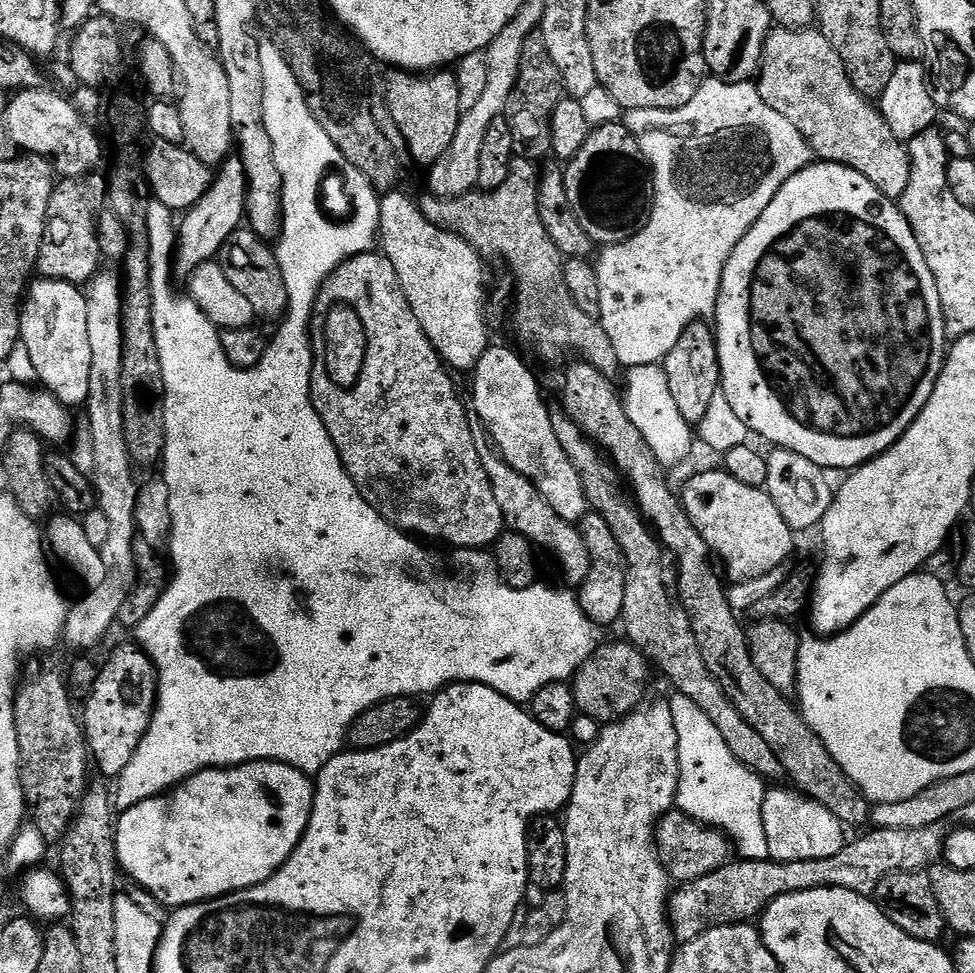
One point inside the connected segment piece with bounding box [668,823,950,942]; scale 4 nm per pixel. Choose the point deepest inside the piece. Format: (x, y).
(739, 892)

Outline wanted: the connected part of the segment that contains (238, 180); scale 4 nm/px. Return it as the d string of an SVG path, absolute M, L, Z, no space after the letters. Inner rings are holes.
M229 158L219 165L210 190L193 208L183 213L178 224L178 243L174 248L174 272L188 278L196 268L221 255L224 244L241 231L248 210L248 179L239 158Z

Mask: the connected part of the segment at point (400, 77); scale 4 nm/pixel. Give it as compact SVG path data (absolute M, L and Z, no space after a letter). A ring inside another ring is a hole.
M403 70L391 73L388 80L388 110L386 116L401 131L404 146L414 161L431 166L437 164L450 150L454 134L458 134L458 122L462 115L459 106L457 73L452 70L436 70L431 74L413 74Z

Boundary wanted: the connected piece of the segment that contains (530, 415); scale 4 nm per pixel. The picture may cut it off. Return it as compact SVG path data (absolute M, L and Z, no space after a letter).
M489 347L487 354L478 362L472 378L472 404L476 407L475 419L483 425L495 451L518 474L522 474L532 481L535 488L542 494L542 498L546 498L548 505L562 519L573 522L580 521L590 508L582 486L582 478L578 474L578 470L574 470L570 458L566 458L566 454L554 434L550 408L544 405L544 400L540 397L540 384L536 381L535 374L524 365L523 358L515 356L508 348Z

